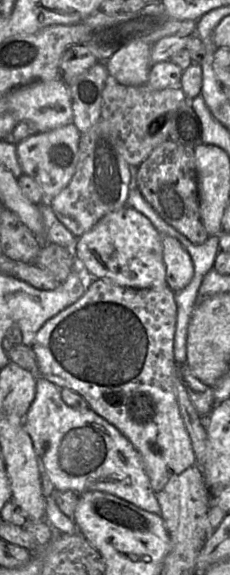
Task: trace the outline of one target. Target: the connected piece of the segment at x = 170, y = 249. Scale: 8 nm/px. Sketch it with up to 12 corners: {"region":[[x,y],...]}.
{"region":[[162,236],[166,283],[178,292],[194,276],[193,261],[174,237]]}

